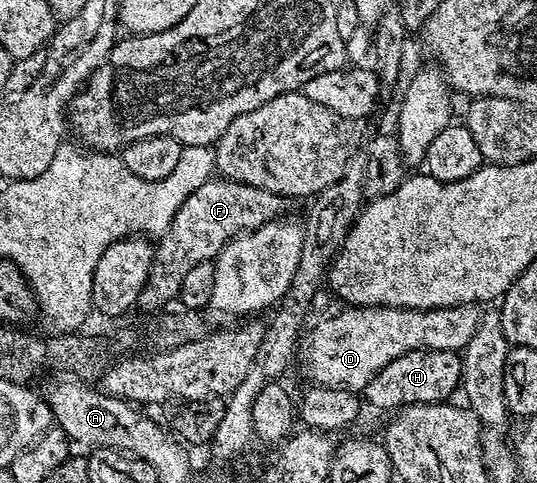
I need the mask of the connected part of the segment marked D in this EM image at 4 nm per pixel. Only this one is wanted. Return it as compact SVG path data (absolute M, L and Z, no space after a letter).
M361 305L359 307L344 307L341 313L336 313L333 317L328 317L312 334L308 337L308 342L303 342L302 353L304 349L304 369L308 372L308 377L320 387L329 389L350 389L353 391L362 391L366 387L366 383L370 383L370 379L382 371L382 367L386 367L386 363L390 363L395 357L406 355L415 349L441 349L442 351L450 351L451 349L463 351L470 343L470 339L474 335L474 331L480 326L482 316L481 310L476 305L455 305L454 307L442 307L441 309L395 309L394 307L386 307L385 305Z

